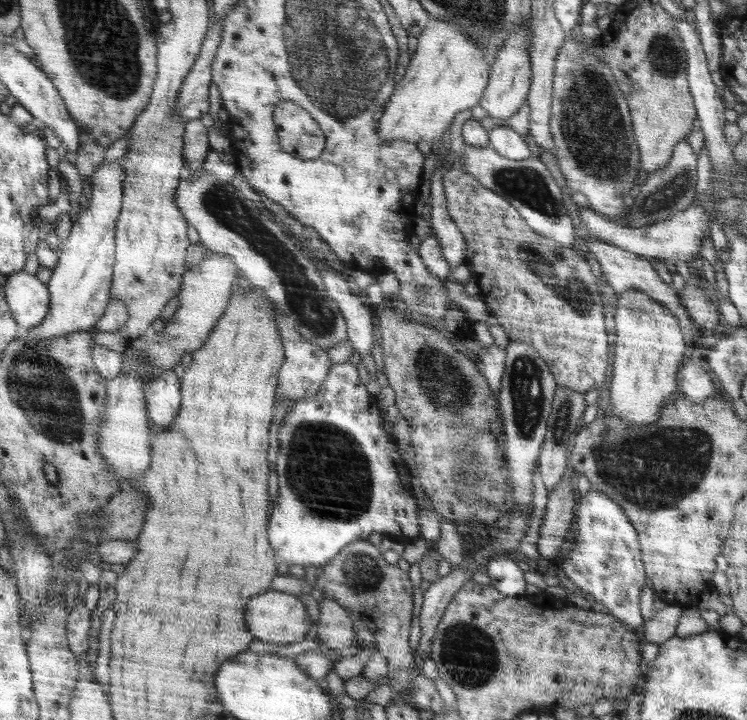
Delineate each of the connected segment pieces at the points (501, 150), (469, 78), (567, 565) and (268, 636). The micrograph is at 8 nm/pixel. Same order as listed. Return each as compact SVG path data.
M499 126L489 130L488 133L489 145L494 147L494 150L503 157L509 157L510 160L524 160L532 157L530 154L532 150L526 144L524 135L510 130L510 127Z
M432 19L417 39L418 45L416 51L411 54L406 73L402 81L397 84L388 106L379 119L377 131L385 143L408 141L416 144L420 140L426 140L432 144L440 140L458 112L480 104L485 88L489 84L490 64L485 52L471 36L462 32L456 25L448 21Z
M593 488L578 499L576 509L578 534L562 552L561 570L574 586L604 604L610 615L641 631L645 620L640 614L640 593L646 584L646 574L642 568L644 558L640 558L637 529L621 505Z
M270 590L250 600L250 612L246 612L246 620L250 620L250 632L254 632L254 636L258 636L262 643L275 643L284 650L292 650L292 642L300 644L308 632L308 626L312 624L308 611L308 606L294 594Z

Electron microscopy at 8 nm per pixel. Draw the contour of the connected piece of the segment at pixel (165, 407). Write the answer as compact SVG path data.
M174 369L155 374L154 379L146 389L149 401L149 413L151 419L162 429L169 429L176 416L182 410L183 379L176 374Z

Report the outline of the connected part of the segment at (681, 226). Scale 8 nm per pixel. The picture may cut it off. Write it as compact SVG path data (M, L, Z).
M697 200L692 201L682 213L676 213L668 220L660 220L646 227L633 229L622 227L615 220L604 217L588 207L585 207L584 210L575 207L573 210L581 218L582 224L586 226L587 233L590 236L596 237L608 245L612 244L624 251L632 252L645 258L654 257L660 260L675 261L678 259L682 260L682 262L690 262L694 258L698 258L698 248L702 244L702 236L710 232L705 210Z

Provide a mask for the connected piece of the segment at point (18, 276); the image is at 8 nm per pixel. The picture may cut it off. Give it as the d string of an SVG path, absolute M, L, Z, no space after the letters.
M25 270L9 275L5 295L23 331L40 326L53 306L49 285L44 284L37 274Z

